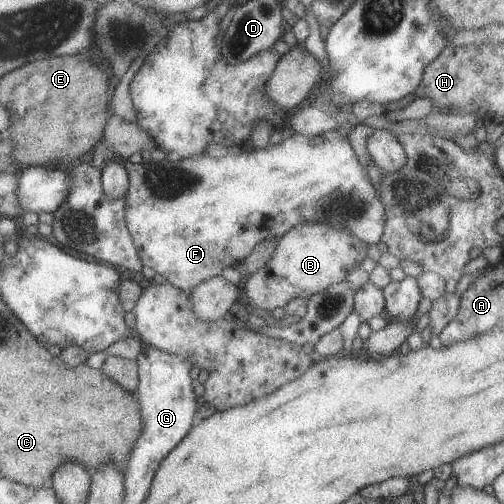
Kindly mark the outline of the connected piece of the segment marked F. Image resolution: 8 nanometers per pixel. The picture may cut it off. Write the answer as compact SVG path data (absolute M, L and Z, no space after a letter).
M335 130L325 131L317 136L306 137L299 133L293 133L277 143L270 145L265 149L253 147L253 151L249 154L237 153L235 156L227 154L226 156L216 159L207 155L206 152L191 158L180 159L179 161L142 161L142 163L131 163L127 159L116 158L115 162L120 163L126 170L128 176L128 189L125 194L124 219L127 230L132 238L133 246L137 251L137 256L141 261L142 266L152 268L155 273L165 277L167 283L182 291L189 292L199 283L202 283L208 278L221 274L221 270L225 266L237 266L250 252L253 247L259 242L276 237L277 239L285 234L292 226L299 223L312 223L313 221L327 221L334 227L345 229L350 235L357 237L359 240L366 242L368 245L377 244L380 240L382 230L384 229L385 211L384 206L377 200L377 194L369 181L368 176L364 176L365 170L361 168L355 157L355 152L351 149L349 141L343 139Z

